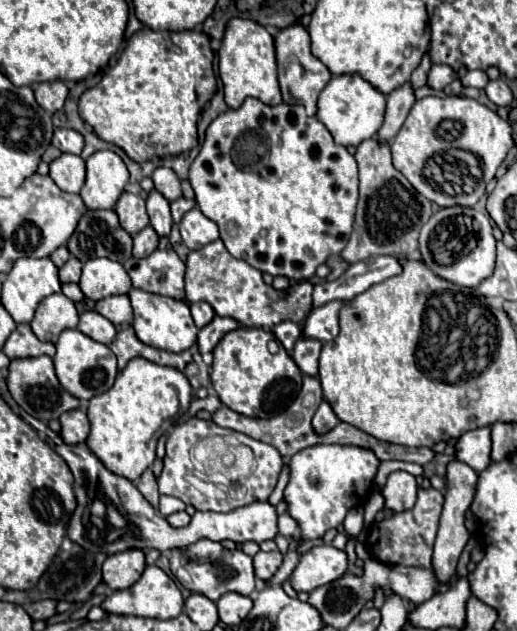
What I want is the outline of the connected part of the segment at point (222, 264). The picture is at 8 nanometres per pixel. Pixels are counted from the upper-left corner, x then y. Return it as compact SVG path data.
M222 241L208 243L202 249L190 251L186 257L186 299L206 301L212 305L216 315L232 317L244 327L264 327L272 329L282 321L300 323L312 309L312 283L300 281L284 291L266 285L262 273L228 253Z

